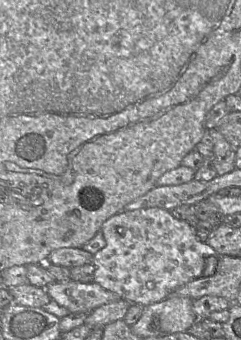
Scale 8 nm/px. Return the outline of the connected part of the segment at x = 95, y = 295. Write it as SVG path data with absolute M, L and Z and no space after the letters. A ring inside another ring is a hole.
M54 281L45 290L52 300L70 313L90 313L104 304L121 299L115 293L104 289L95 282Z

